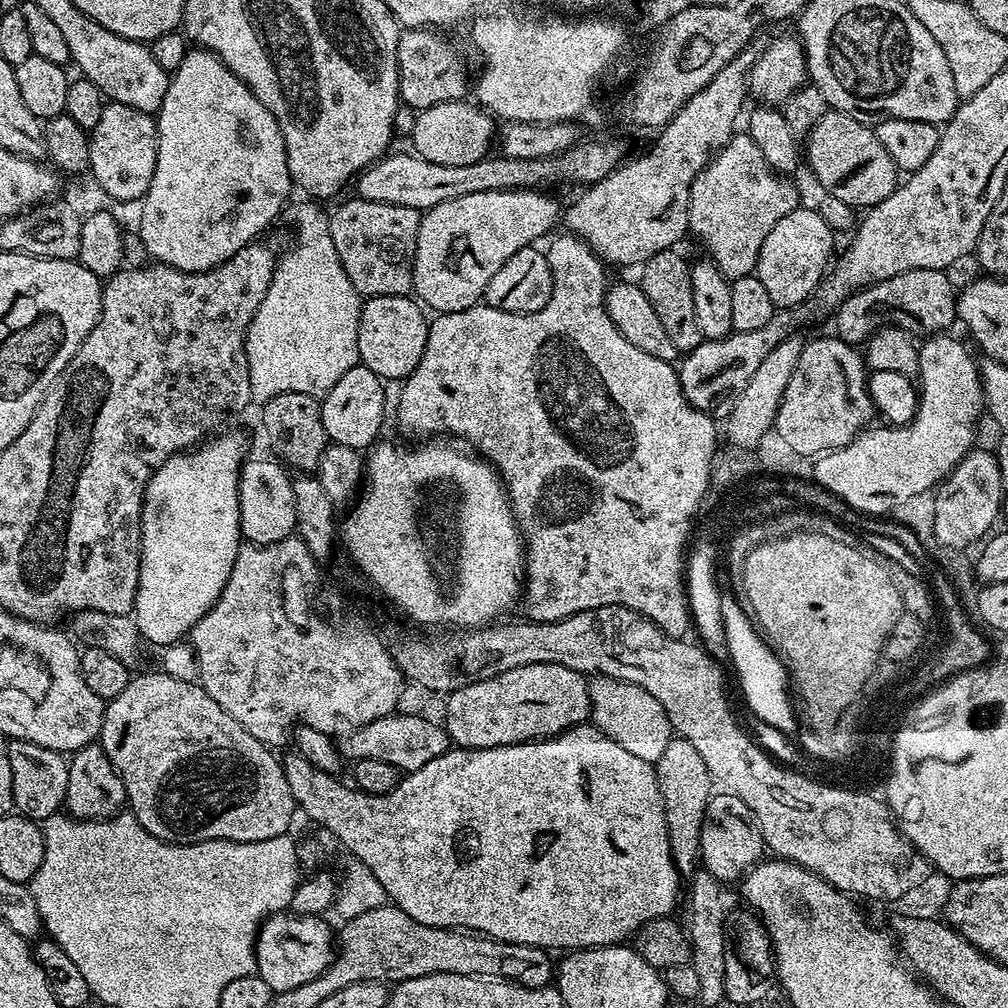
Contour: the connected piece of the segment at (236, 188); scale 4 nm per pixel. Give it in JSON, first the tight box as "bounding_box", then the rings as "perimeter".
{"bounding_box":[138,47,294,272],"perimeter":[[[193,47],[182,58],[182,66],[177,72],[171,73],[166,98],[162,102],[156,121],[156,165],[154,166],[154,178],[150,178],[150,186],[146,190],[140,208],[140,225],[138,231],[142,242],[146,246],[149,257],[153,261],[167,264],[169,268],[177,268],[183,272],[205,272],[238,254],[238,250],[245,248],[247,244],[257,239],[259,232],[264,232],[272,224],[272,219],[284,208],[288,195],[294,192],[292,175],[288,169],[286,158],[286,146],[282,142],[282,130],[278,130],[278,122],[274,122],[274,114],[254,98],[254,94],[248,89],[229,68],[219,60],[216,55],[207,48]]]}

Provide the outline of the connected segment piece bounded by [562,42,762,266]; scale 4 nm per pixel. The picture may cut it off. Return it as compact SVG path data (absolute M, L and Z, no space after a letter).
M756 42L747 44L735 58L726 62L726 66L722 66L722 70L718 70L718 74L714 74L714 78L710 78L710 82L706 82L706 86L702 86L702 90L698 90L698 94L694 94L694 98L690 98L690 102L686 102L678 110L678 114L674 114L674 118L670 118L670 122L655 133L656 141L641 156L636 156L633 160L625 159L606 178L602 178L597 184L587 185L581 191L584 193L577 198L576 204L570 205L569 208L567 205L562 216L563 223L568 223L567 231L589 244L592 253L600 257L605 265L643 266L660 251L675 249L678 245L676 243L683 236L689 235L688 188L697 174L704 171L710 153L723 148L737 131L736 119L739 118L740 111L741 116L745 111L744 95L747 97L750 92L748 75L762 51L761 45L758 45Z

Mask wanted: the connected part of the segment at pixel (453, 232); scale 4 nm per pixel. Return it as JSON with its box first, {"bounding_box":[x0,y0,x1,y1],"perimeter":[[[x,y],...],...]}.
{"bounding_box":[412,188,562,313],"perimeter":[[[507,188],[506,190],[482,190],[478,194],[462,194],[462,198],[452,198],[447,202],[439,203],[438,206],[427,209],[420,217],[418,234],[415,242],[415,258],[412,260],[412,287],[415,297],[427,308],[434,309],[435,313],[457,313],[458,310],[466,310],[473,308],[476,304],[481,303],[484,298],[484,291],[490,282],[490,278],[494,278],[494,274],[498,274],[498,270],[502,266],[506,266],[506,262],[510,262],[510,258],[514,258],[514,254],[518,254],[518,250],[535,245],[536,240],[540,240],[552,227],[555,226],[556,220],[561,219],[562,204],[555,200],[552,196],[547,196],[547,191],[537,190],[535,188]]]}

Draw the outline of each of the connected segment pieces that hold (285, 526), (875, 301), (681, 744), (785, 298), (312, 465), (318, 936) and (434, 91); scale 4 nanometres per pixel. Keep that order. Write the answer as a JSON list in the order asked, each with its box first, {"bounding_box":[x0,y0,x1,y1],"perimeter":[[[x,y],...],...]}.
[{"bounding_box":[240,458,296,544],"perimeter":[[[248,458],[240,470],[240,535],[250,544],[273,544],[296,530],[292,476],[272,460]]]},{"bounding_box":[834,270,957,346],"perimeter":[[[906,270],[897,276],[879,280],[866,288],[853,291],[840,303],[834,313],[835,335],[853,346],[860,346],[873,333],[885,325],[903,326],[912,330],[917,324],[924,334],[940,334],[957,323],[957,289],[952,289],[952,280],[944,270]]]},{"bounding_box":[654,738,714,878],"perimeter":[[[673,738],[669,742],[662,758],[656,760],[654,767],[658,778],[658,790],[664,803],[672,861],[681,878],[691,878],[700,864],[702,822],[708,801],[714,795],[714,781],[706,770],[706,762],[702,762],[702,754],[698,754],[698,750],[690,746],[690,742],[679,738]]]},{"bounding_box":[754,206,833,308],"perimeter":[[[807,206],[795,208],[793,212],[786,214],[786,218],[778,221],[774,230],[766,234],[766,242],[762,242],[762,250],[758,250],[754,274],[762,282],[762,286],[766,286],[777,308],[803,304],[806,297],[815,292],[826,276],[824,263],[833,259],[832,239],[833,230],[826,226],[826,222],[822,222],[820,211]]]},{"bounding_box":[262,392,330,474],"perimeter":[[[287,392],[270,398],[262,406],[264,432],[268,435],[269,446],[277,452],[275,455],[289,469],[296,468],[292,470],[300,474],[315,473],[316,468],[320,465],[324,447],[330,443],[326,430],[322,426],[320,405],[321,401],[315,396]]]},{"bounding_box":[256,910,334,990],"perimeter":[[[285,910],[268,917],[256,933],[256,972],[273,990],[308,984],[331,966],[333,957],[334,932],[320,916],[297,916]]]},{"bounding_box":[398,28,470,110],"perimeter":[[[404,28],[398,38],[398,90],[400,99],[415,110],[423,110],[430,106],[438,106],[442,102],[459,100],[465,95],[464,87],[469,87],[470,76],[464,73],[464,64],[460,61],[460,56],[443,40],[439,31],[427,28]]]}]

